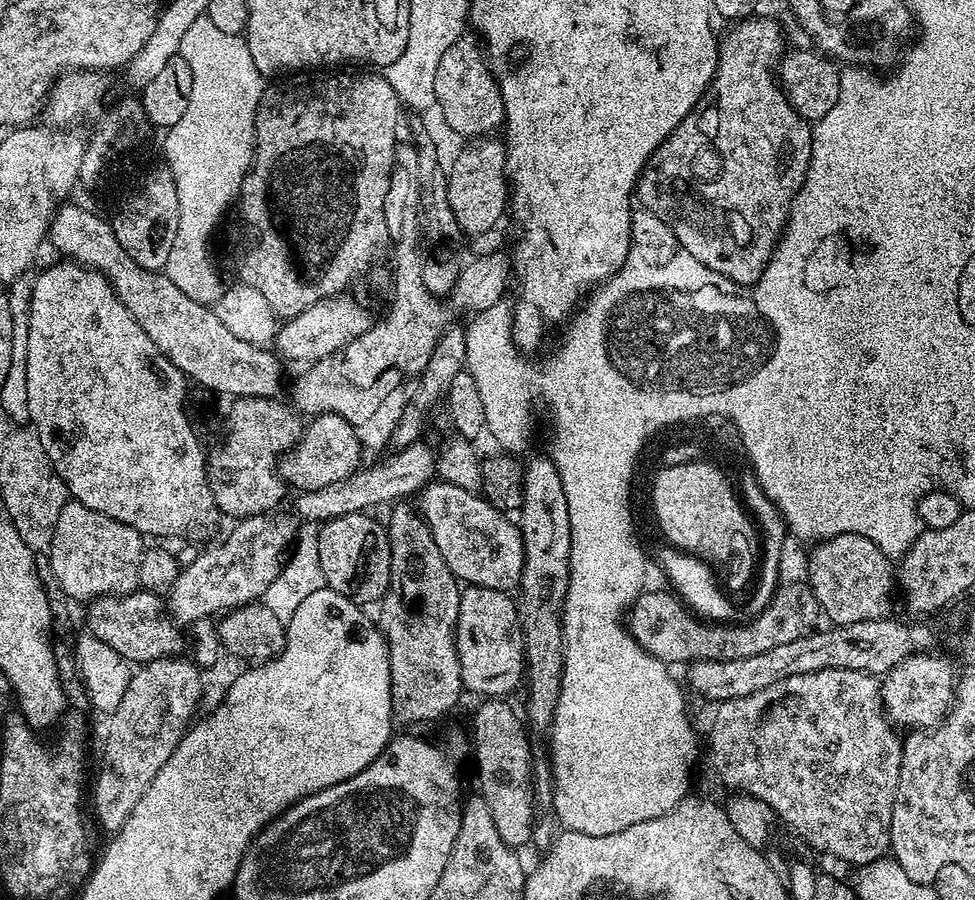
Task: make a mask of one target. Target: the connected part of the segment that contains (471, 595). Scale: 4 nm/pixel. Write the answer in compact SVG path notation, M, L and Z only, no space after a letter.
M468 586L461 591L460 594L460 622L456 630L456 649L460 652L460 664L465 666L468 664L468 683L465 684L465 689L469 684L480 684L480 688L484 688L481 697L484 698L508 698L508 695L515 690L516 687L523 685L526 680L526 661L524 658L524 626L522 623L522 612L516 604L511 600L511 595L508 592L499 592L498 590L490 590L489 588L477 588Z

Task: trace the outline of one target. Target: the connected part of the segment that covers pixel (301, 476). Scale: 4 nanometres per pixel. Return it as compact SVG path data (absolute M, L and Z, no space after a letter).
M333 412L311 417L307 421L303 435L300 436L300 441L280 458L280 477L284 479L285 485L289 489L296 488L297 493L313 492L322 490L324 486L350 479L361 467L360 436L356 432L359 432L357 425L346 422L346 418Z

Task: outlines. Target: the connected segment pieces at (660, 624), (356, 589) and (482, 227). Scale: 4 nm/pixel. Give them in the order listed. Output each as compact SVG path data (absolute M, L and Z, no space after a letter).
M800 584L777 587L766 610L744 622L748 624L705 622L693 615L671 591L645 590L627 613L626 627L642 650L669 666L698 660L730 662L734 658L754 658L754 654L766 654L766 650L774 650L774 646L786 646L786 642L794 642L817 627L816 619L822 616L820 605L812 589Z
M351 512L333 520L323 521L320 524L320 537L318 538L318 558L322 562L325 585L338 594L350 598L355 604L369 606L368 604L373 603L372 605L375 605L383 600L388 593L388 587L392 581L392 559L390 558L388 530L381 521L379 524L372 517L372 514Z
M476 138L452 160L452 169L446 172L447 200L463 235L480 236L488 232L503 216L510 204L508 186L508 149L505 141L496 138Z

